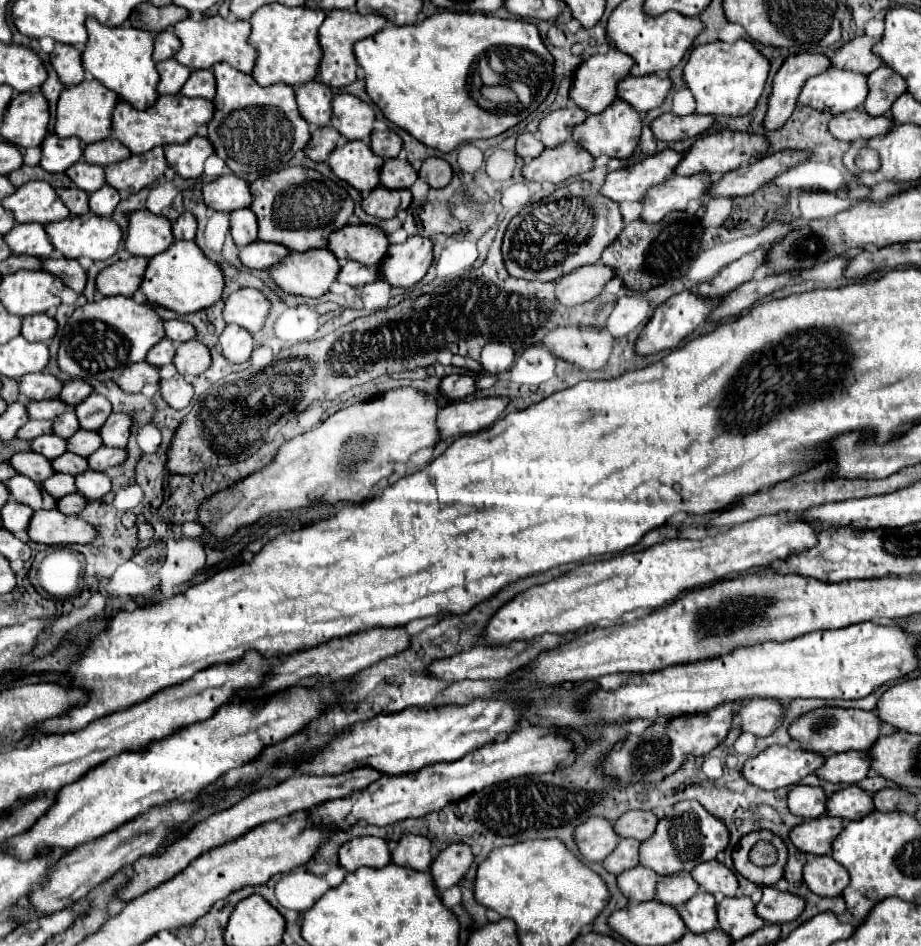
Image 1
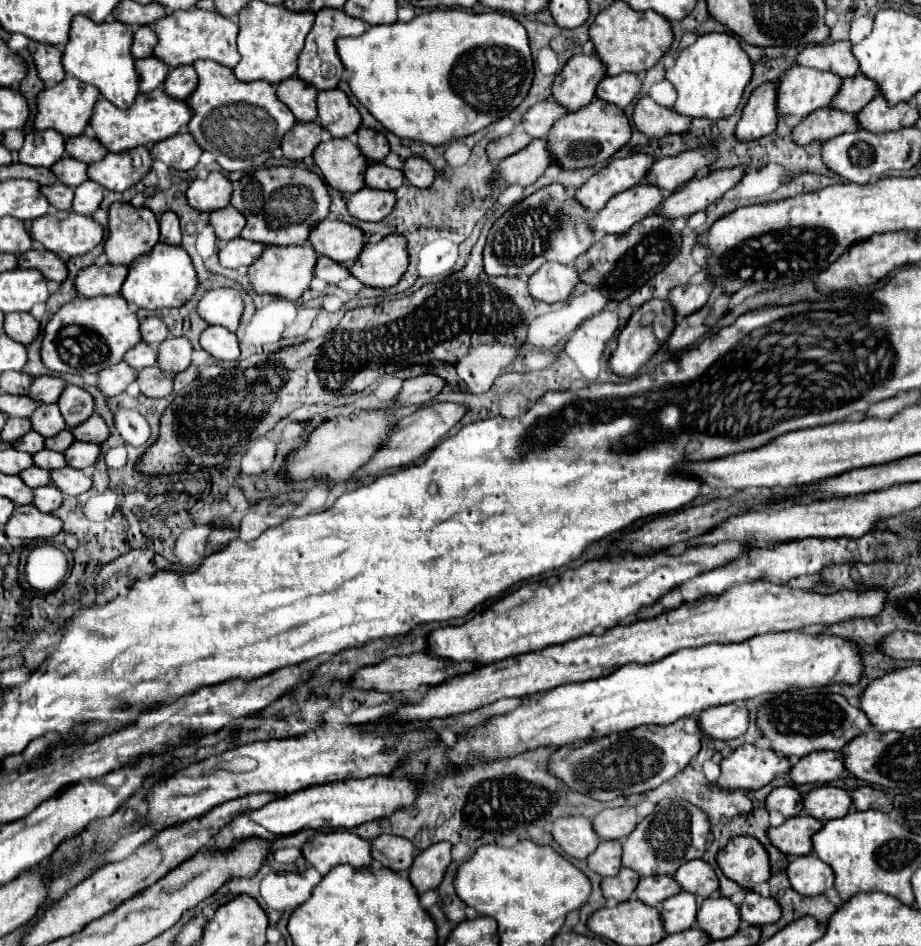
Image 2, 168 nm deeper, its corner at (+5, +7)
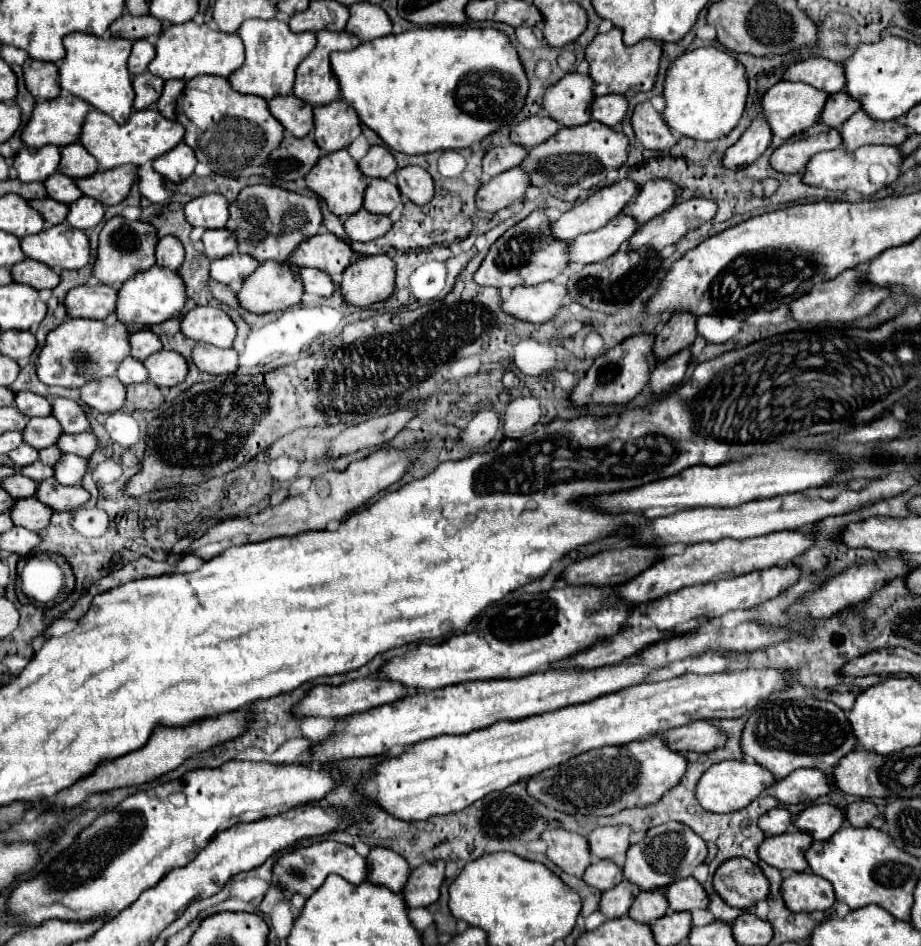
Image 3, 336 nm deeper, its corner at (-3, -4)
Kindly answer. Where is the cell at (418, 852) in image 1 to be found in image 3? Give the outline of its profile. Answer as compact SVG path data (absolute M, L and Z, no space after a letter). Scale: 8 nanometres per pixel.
M372 848L368 854L368 882L386 886L388 890L400 894L404 888L404 882L408 880L410 868L400 854L396 856L392 850L384 848Z

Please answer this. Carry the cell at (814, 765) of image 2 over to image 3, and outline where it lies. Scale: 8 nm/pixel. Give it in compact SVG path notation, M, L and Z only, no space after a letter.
M800 768L788 774L784 780L776 780L766 788L766 794L776 798L780 804L800 804L812 802L818 796L830 792L830 778L812 768Z

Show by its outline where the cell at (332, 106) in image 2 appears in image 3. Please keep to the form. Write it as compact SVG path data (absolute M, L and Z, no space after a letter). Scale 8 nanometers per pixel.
M344 100L314 108L314 140L324 152L348 148L360 134L360 120Z

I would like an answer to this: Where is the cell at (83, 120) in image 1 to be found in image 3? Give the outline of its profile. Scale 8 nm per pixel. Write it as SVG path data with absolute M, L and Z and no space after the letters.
M66 94L52 100L42 100L34 106L20 138L30 148L40 148L54 142L60 142L54 144L58 148L72 144L82 130L88 110L90 106L86 102Z

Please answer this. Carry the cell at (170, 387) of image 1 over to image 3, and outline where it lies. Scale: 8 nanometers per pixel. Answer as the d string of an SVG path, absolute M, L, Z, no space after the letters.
M152 382L128 386L126 398L128 398L128 402L132 402L132 406L136 410L154 410L164 402L162 390L158 386L152 386Z

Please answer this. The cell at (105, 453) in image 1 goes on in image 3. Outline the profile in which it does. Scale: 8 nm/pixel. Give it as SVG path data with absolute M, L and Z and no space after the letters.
M64 454L54 466L54 478L64 486L76 486L76 484L80 484L86 470L88 470L86 458L76 458L74 454Z

